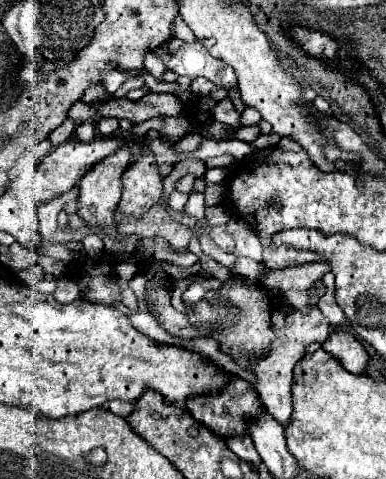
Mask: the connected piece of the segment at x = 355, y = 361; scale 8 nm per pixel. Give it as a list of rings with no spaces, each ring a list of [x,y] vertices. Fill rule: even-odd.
[[[332,332],[330,338],[322,344],[326,352],[330,352],[340,364],[352,374],[366,374],[368,368],[368,354],[364,346],[350,336],[348,332]]]

